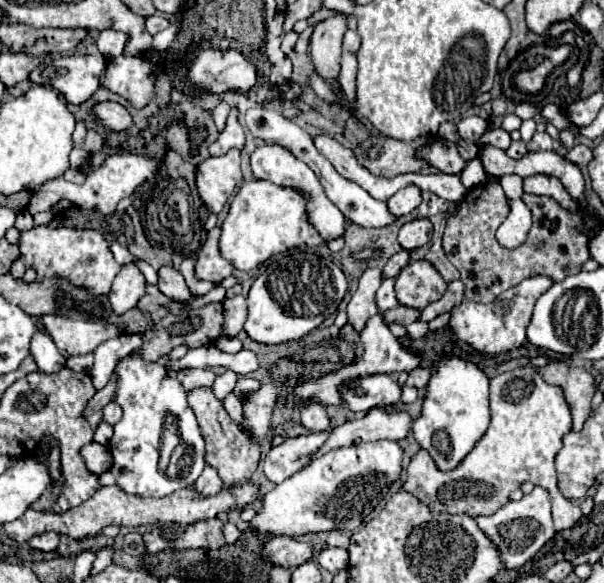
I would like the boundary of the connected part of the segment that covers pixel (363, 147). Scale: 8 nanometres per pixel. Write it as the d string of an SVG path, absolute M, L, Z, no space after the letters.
M381 134L369 136L353 150L357 162L367 168L375 176L393 178L399 174L415 172L415 174L435 174L437 168L413 158L417 146L429 142L431 138L417 138L413 142L401 142L395 138L385 138Z

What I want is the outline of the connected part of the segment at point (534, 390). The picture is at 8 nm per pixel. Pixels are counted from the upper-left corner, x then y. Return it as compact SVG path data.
M517 368L511 372L497 374L491 378L491 424L487 432L481 436L481 440L475 444L475 448L453 468L453 470L439 470L435 460L429 456L427 450L419 450L409 466L407 466L407 478L401 486L401 490L411 492L419 502L427 504L431 512L449 512L449 514L459 514L465 512L469 516L491 516L495 514L501 506L509 502L509 496L513 490L521 488L521 484L531 482L533 486L541 486L549 492L552 502L552 516L555 524L555 530L567 530L572 528L583 514L581 508L569 500L563 498L559 492L558 480L553 464L553 458L557 450L561 450L561 438L571 430L571 414L569 406L561 394L561 388L547 384L541 374L535 368Z

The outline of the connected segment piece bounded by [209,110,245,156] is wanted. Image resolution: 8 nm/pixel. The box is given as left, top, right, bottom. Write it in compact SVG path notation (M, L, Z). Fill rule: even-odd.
M231 110L229 118L227 118L227 128L219 134L217 142L211 144L209 152L211 152L211 156L223 156L231 148L243 150L243 146L245 146L245 132L243 132L241 124L237 122L237 110Z

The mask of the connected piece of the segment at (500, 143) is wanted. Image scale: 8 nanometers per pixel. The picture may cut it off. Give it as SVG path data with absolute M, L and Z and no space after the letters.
M489 127L489 129L487 129L483 136L477 141L476 145L478 147L483 146L483 144L491 145L505 151L508 149L511 142L512 139L509 133L501 128Z

